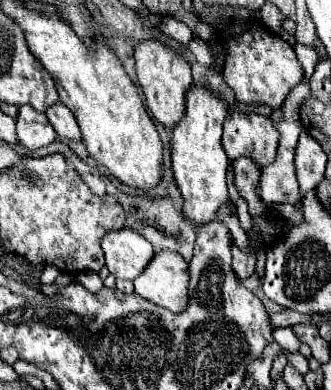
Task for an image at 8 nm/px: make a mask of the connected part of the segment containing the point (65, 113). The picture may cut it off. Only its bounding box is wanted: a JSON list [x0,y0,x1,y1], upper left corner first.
[46,103,82,141]

